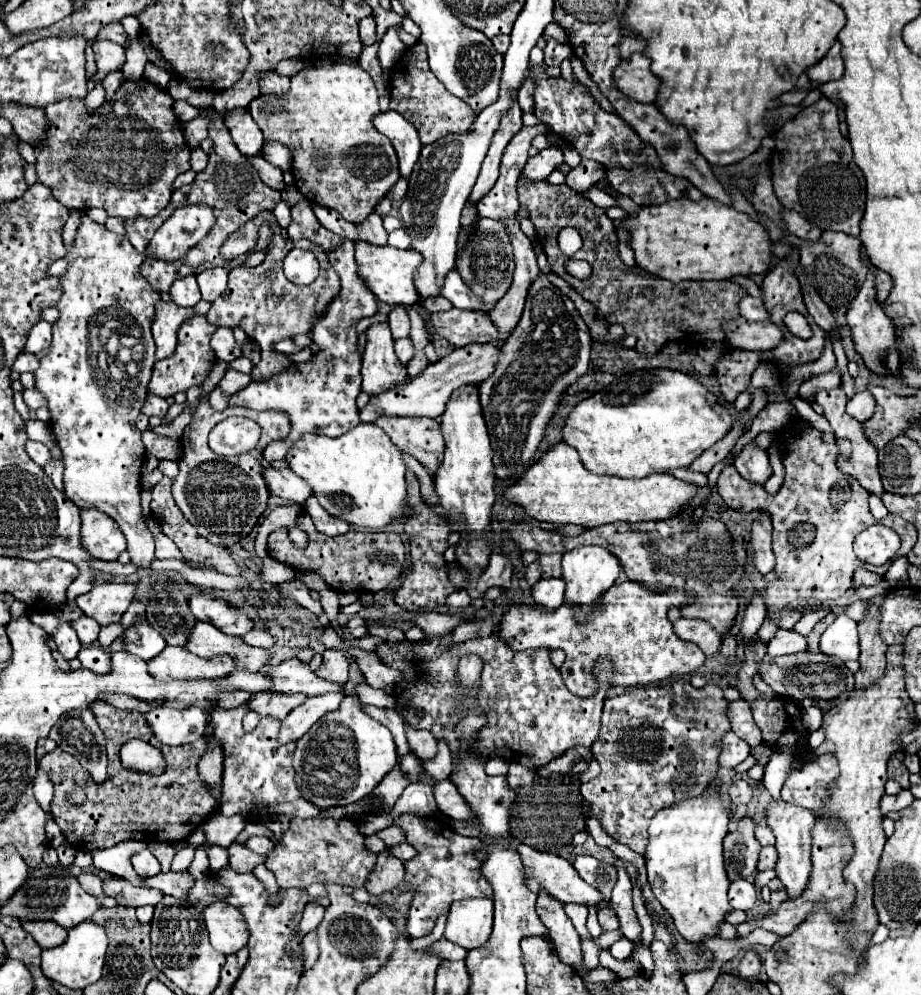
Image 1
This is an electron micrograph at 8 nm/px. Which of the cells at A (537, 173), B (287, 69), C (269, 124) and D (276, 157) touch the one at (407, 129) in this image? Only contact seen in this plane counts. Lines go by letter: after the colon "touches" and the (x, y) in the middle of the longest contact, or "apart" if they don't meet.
A: apart
B: apart
C: touches (390, 142)
D: apart

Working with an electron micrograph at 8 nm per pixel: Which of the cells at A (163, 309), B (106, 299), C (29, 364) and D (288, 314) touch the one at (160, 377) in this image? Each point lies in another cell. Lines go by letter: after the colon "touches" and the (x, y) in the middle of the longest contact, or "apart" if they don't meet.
A: touches (177, 340)
B: touches (150, 376)
C: apart
D: touches (209, 321)

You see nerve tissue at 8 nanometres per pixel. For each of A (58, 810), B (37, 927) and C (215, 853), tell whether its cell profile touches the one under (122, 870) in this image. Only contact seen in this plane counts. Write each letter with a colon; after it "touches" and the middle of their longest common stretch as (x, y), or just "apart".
A: touches (120, 841)
B: apart
C: apart

